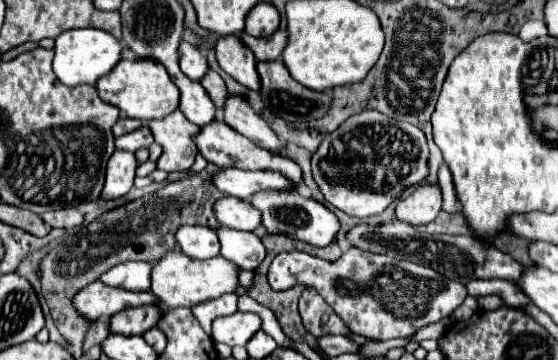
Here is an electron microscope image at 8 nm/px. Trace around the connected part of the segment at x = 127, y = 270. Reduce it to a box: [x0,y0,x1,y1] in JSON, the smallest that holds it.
[98,261,152,291]

